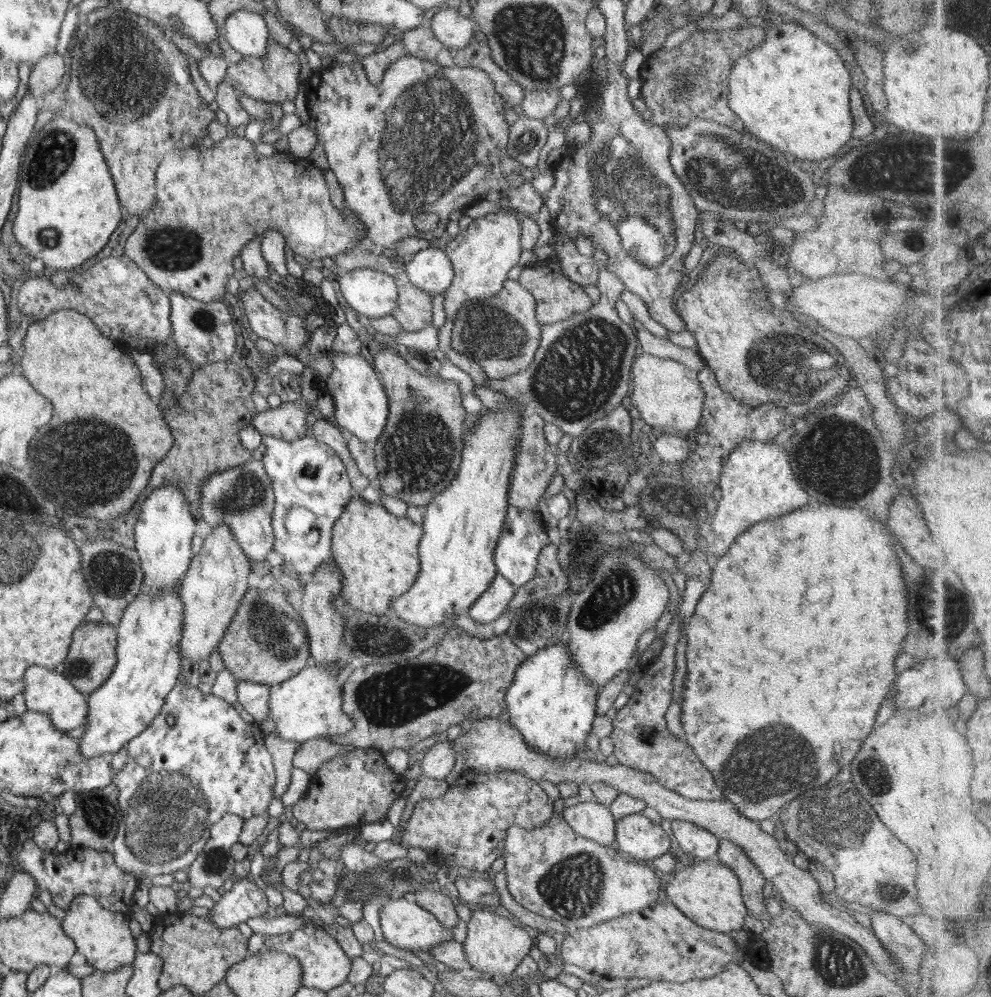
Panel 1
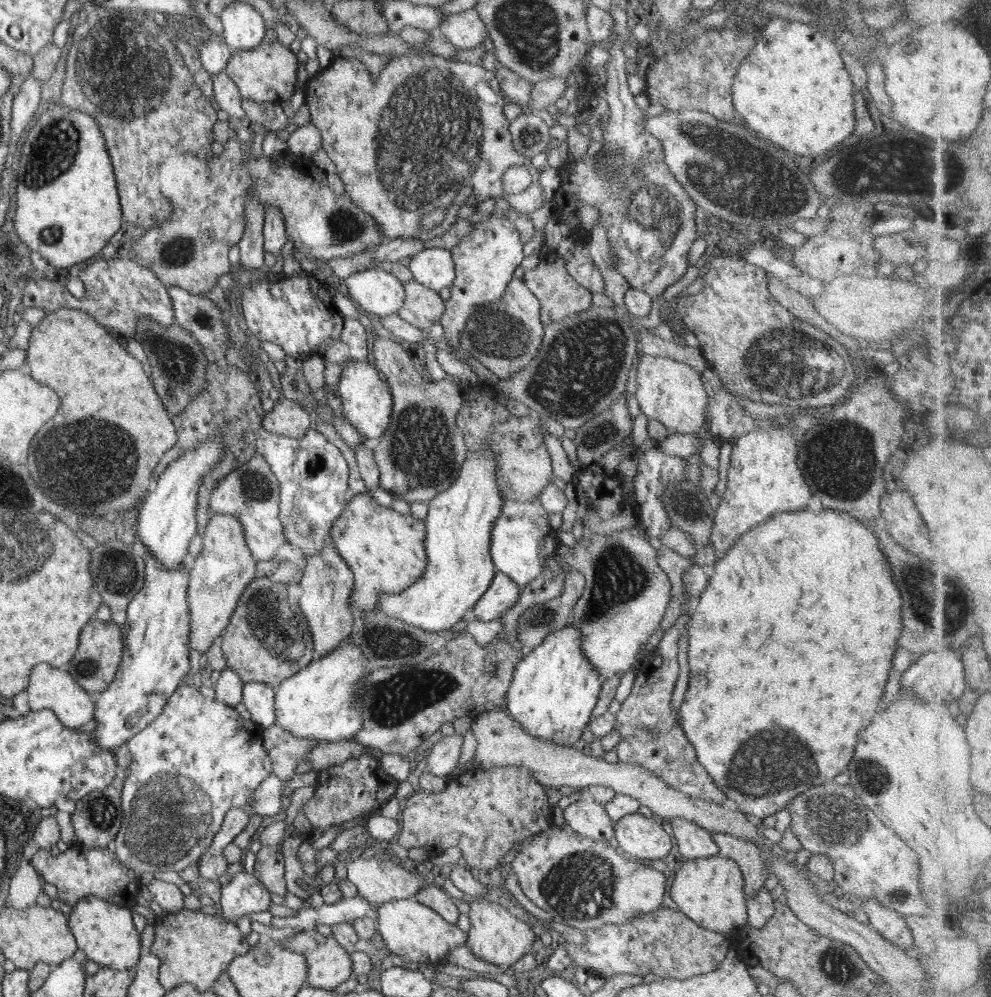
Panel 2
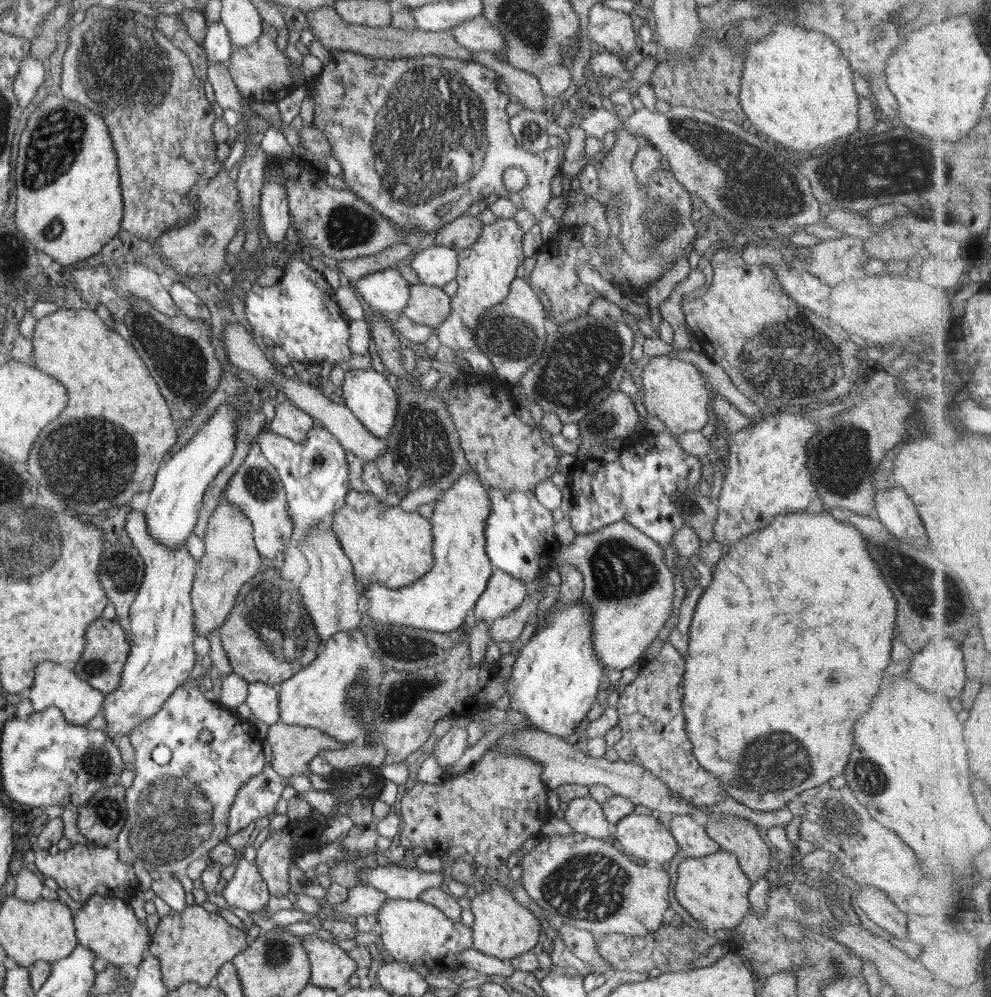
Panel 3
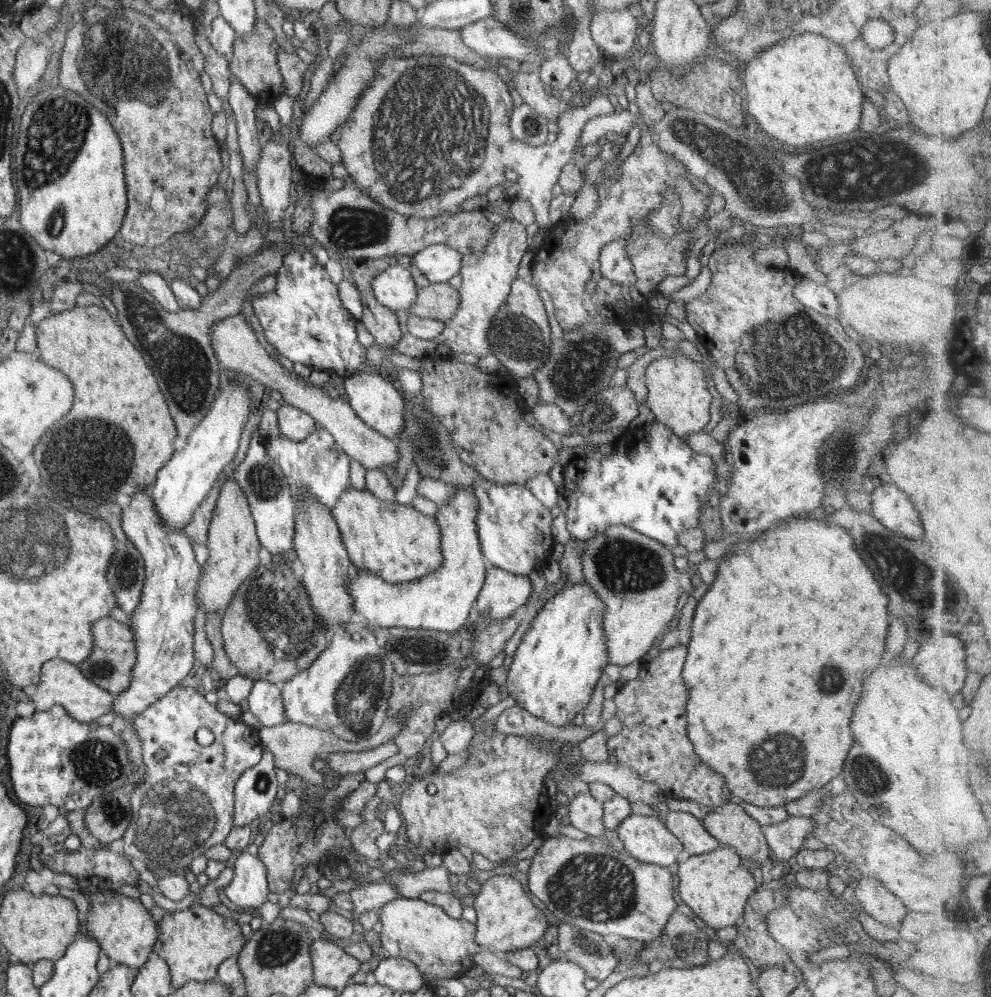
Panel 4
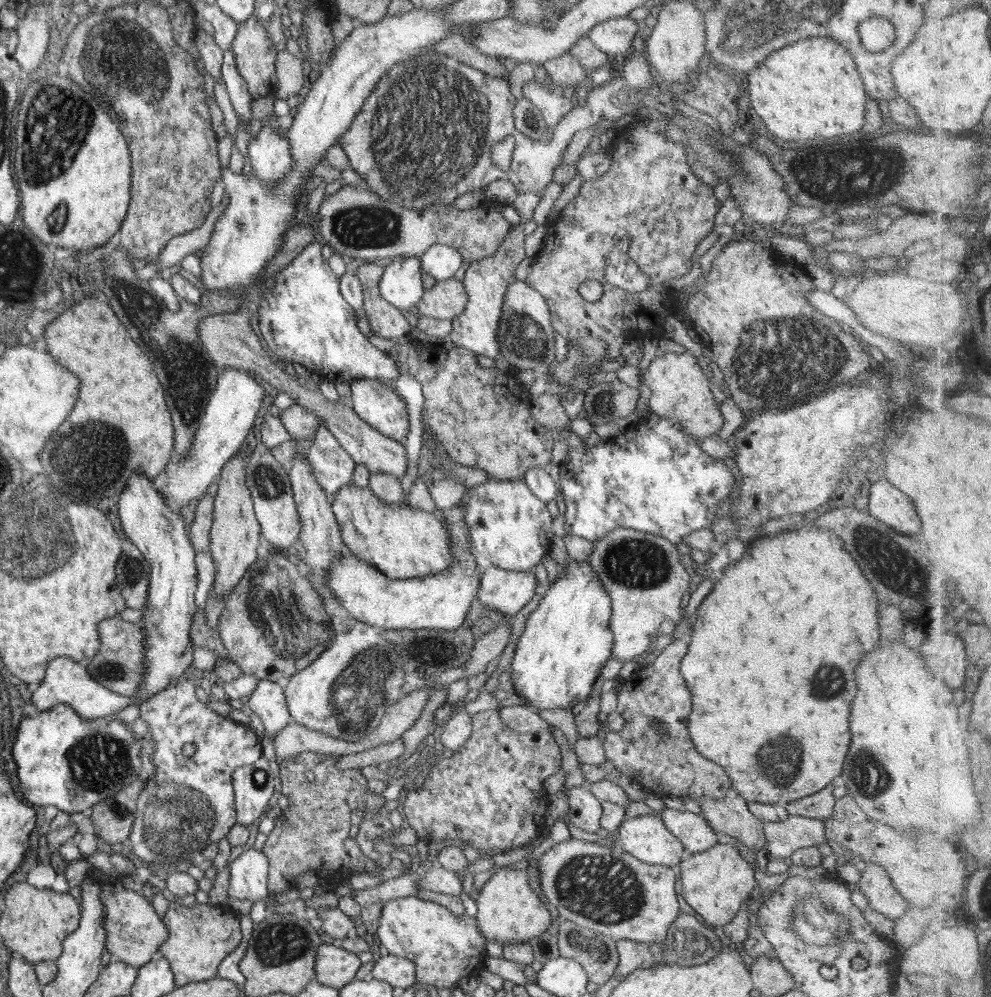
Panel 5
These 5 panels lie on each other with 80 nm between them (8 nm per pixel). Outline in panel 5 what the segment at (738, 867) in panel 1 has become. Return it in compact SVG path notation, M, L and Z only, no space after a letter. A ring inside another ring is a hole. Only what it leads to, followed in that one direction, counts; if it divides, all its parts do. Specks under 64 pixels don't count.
M730 792L724 797L700 797L702 815L719 836L734 836L749 848L754 846L765 858L765 832L763 823L746 805L747 801L739 794Z

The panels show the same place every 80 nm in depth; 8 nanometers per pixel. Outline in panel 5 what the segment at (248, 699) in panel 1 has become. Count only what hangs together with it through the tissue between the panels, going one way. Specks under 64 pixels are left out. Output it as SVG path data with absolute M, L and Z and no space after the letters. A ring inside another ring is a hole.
M262 680L257 684L257 689L249 695L249 698L249 707L262 720L266 731L265 737L261 741L262 756L268 760L270 769L275 774L279 774L280 768L271 738L292 720L284 689L279 682Z

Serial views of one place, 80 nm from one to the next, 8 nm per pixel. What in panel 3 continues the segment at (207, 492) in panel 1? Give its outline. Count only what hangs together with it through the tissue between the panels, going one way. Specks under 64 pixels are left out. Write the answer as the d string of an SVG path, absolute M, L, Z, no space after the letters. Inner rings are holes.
M256 439L252 442L251 449L242 464L236 469L232 478L229 478L228 484L223 490L222 499L226 499L235 507L240 508L250 519L253 524L253 539L261 555L272 559L278 556L280 552L284 552L286 542L290 540L294 529L288 514L288 501L278 471L264 456Z

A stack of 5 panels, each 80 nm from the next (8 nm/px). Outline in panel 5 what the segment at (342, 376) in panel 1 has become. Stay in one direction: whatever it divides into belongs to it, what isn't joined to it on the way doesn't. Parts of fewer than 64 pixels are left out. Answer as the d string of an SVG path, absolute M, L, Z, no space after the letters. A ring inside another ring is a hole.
M355 378L349 384L354 412L384 436L404 442L411 418L399 394L376 379Z

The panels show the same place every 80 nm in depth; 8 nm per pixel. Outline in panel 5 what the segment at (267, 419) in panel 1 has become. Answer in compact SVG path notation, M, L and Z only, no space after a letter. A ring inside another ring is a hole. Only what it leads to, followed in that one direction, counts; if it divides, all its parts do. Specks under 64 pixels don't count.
M298 404L290 406L280 414L287 432L297 441L301 438L313 439L317 428L322 425L316 413L302 408Z

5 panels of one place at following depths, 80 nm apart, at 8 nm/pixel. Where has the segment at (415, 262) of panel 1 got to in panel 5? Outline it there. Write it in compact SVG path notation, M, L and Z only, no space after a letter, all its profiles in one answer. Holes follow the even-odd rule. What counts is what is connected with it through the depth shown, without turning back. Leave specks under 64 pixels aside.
M434 244L420 256L420 266L437 281L452 278L462 266L463 257L451 246Z

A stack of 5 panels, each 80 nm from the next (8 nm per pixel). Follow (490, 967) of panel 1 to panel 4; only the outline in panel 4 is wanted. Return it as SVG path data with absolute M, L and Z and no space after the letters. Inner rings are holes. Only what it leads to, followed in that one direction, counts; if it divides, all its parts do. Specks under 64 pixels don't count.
M494 873L492 878L481 886L473 907L477 912L476 942L482 946L482 950L496 952L502 956L513 950L530 947L542 937L549 926L546 915L534 905L530 895L522 888L520 880L507 874Z

